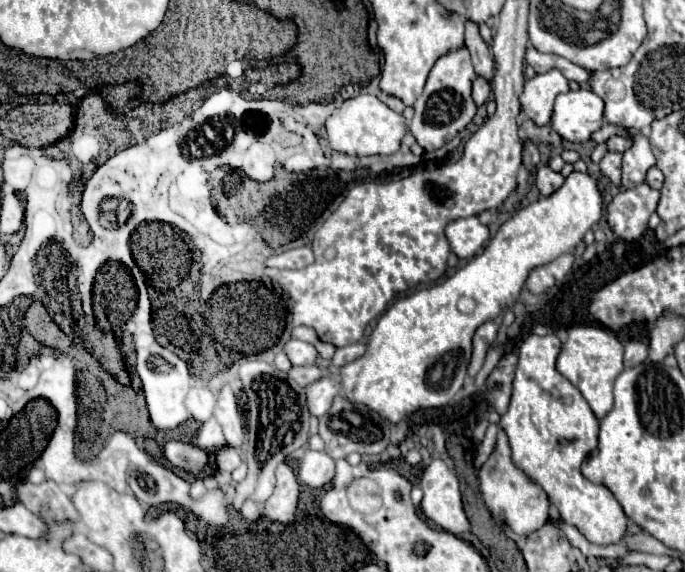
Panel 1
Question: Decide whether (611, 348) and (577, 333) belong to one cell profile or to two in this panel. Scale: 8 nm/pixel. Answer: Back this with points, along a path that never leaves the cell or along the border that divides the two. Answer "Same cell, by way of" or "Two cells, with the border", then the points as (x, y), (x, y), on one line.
Same cell, by way of (595, 348)

